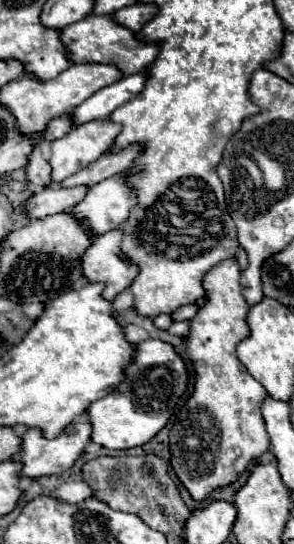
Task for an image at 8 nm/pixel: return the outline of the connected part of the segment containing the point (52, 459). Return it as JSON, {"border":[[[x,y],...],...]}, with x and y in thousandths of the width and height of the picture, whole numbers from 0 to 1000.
{"border":[[[289,761],[269,765],[241,783],[228,783],[214,790],[214,798],[194,801],[194,805],[153,805],[146,794],[133,794],[133,787],[105,787],[78,798],[78,816],[71,816],[71,831],[65,831],[71,838],[58,838],[78,849],[78,868],[71,871],[99,875],[99,879],[214,871],[282,838],[303,809],[310,809],[310,776]]]}

